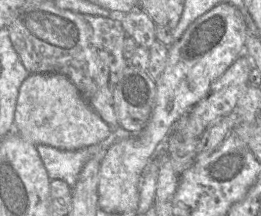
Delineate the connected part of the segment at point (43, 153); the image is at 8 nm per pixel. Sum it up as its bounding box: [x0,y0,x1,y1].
[36,126,132,188]

